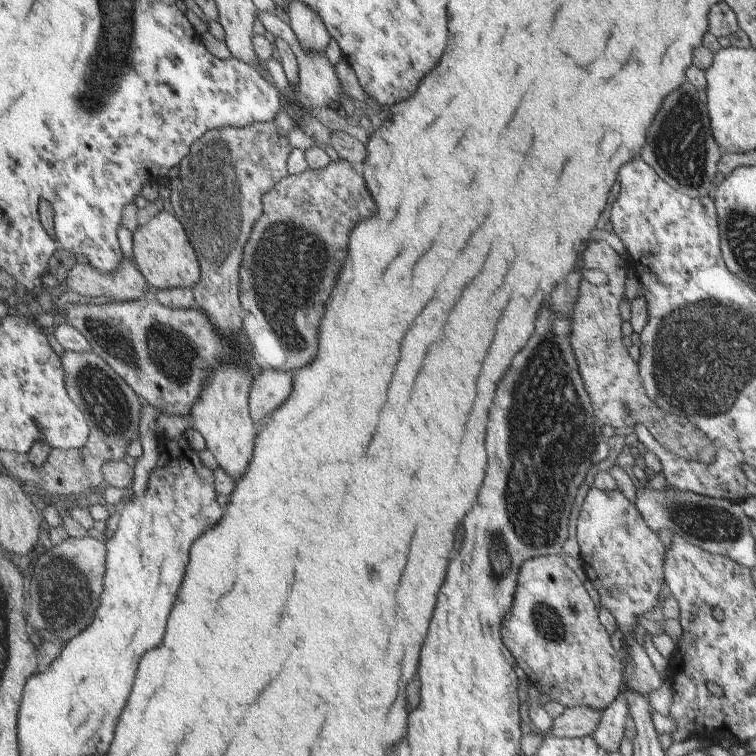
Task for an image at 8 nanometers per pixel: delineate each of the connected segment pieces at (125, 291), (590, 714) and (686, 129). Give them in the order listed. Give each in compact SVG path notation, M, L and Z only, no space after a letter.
M125 257L122 262L122 268L114 275L101 274L100 271L89 264L89 262L80 264L74 263L71 269L67 272L64 282L67 291L91 296L93 298L107 296L115 301L136 301L137 299L145 298L145 292L147 292L148 286L148 282L136 266L135 260L129 262Z
M587 707L565 708L561 716L552 719L550 729L538 734L545 737L570 739L591 735L597 726L601 711L594 711Z
M683 94L672 110L665 112L665 118L653 120L653 128L649 128L649 144L641 148L641 159L650 166L663 182L689 198L711 197L716 190L716 182L720 178L717 171L717 160L722 152L711 136L704 102L693 102L687 94Z

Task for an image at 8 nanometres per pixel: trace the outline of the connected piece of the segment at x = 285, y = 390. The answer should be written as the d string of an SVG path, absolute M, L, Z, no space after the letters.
M265 369L254 380L250 392L250 412L253 420L261 422L269 412L287 398L291 390L291 374L283 370Z

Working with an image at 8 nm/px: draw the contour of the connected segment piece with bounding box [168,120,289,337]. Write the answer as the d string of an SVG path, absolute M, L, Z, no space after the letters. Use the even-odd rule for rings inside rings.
M273 120L255 123L251 127L223 127L208 130L195 144L190 154L179 164L179 176L171 179L169 204L179 218L195 248L201 266L201 278L192 286L196 307L208 313L209 320L224 336L244 332L244 317L240 299L240 270L244 264L244 250L250 242L254 226L264 214L263 198L285 176L285 160L289 154L287 138L277 134ZM231 183L237 191L231 190Z

